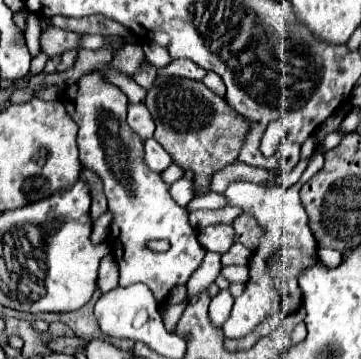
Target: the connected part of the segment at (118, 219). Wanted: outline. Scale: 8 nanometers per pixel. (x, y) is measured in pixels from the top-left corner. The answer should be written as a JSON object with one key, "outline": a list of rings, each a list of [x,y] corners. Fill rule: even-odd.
{"outline":[[[89,73],[79,77],[77,83],[71,83],[65,91],[63,91],[63,105],[67,107],[67,113],[73,117],[73,121],[79,125],[79,135],[77,135],[77,145],[79,145],[79,159],[83,163],[83,167],[87,167],[89,171],[93,171],[105,185],[105,195],[109,201],[109,211],[113,215],[111,221],[111,251],[119,263],[121,269],[121,279],[119,285],[131,285],[131,283],[145,283],[149,285],[149,289],[153,291],[155,299],[159,303],[163,303],[171,291],[171,287],[175,285],[185,285],[187,279],[191,277],[191,273],[201,267],[203,257],[205,257],[205,249],[201,247],[199,239],[197,239],[197,231],[189,225],[187,221],[187,211],[183,207],[179,207],[171,197],[169,197],[169,185],[153,171],[147,169],[145,161],[143,161],[143,141],[139,141],[139,151],[137,151],[137,143],[135,143],[135,133],[131,131],[131,127],[127,125],[125,117],[127,117],[127,105],[129,99],[127,95],[113,83],[109,83],[101,73]],[[151,239],[169,239],[171,241],[171,249],[167,253],[159,253],[159,251],[151,251],[147,247],[147,243]]]}

